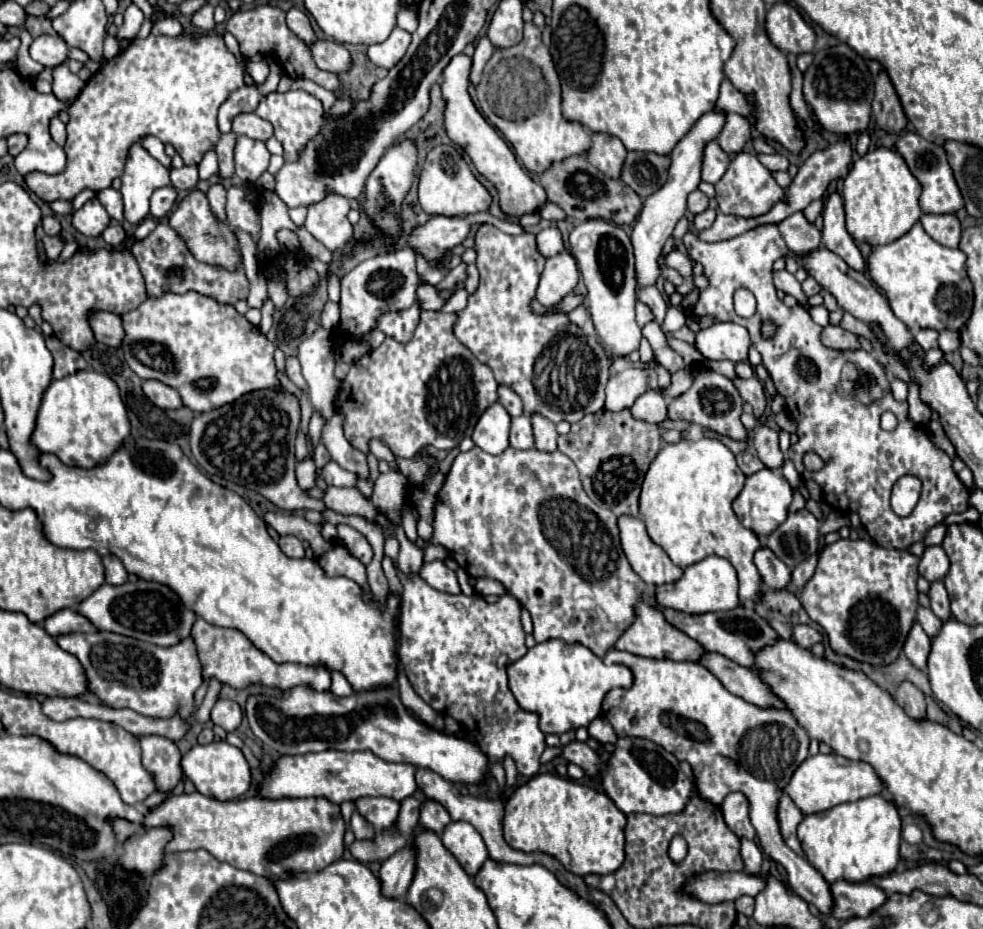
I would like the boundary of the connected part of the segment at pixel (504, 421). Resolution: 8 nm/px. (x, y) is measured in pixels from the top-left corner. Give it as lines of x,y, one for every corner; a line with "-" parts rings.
494,403
484,411
480,421
476,423
472,439
486,453
500,455
510,447
508,437
510,437
510,415
500,403

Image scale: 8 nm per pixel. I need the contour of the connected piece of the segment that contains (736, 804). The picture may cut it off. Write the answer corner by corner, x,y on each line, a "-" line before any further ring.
730,793
724,803
720,805
722,809
722,815
724,815
724,821
726,825
742,839
754,839
756,837
756,831
754,827
750,825
750,817
748,817
748,801
742,793

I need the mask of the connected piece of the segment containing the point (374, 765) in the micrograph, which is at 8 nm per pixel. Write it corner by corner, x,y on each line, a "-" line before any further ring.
328,749
322,753
306,753
306,755
296,755
296,757
280,757
278,765
266,775
264,783
260,785
260,795
270,797
270,799
280,799
280,797
326,797
332,803
342,803
342,801
354,801
358,797
392,797
396,801
402,801
418,791
416,783
416,767
410,763
386,763
380,757
376,757
370,751
336,751

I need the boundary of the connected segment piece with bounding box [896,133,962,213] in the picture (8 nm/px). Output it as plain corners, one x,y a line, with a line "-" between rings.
906,133
898,139
896,151
904,157
904,161
908,163
908,169
922,185
919,206
922,207
924,213
956,213
958,209
962,209
962,195
960,195
960,189
954,181
944,147
926,141
918,133

